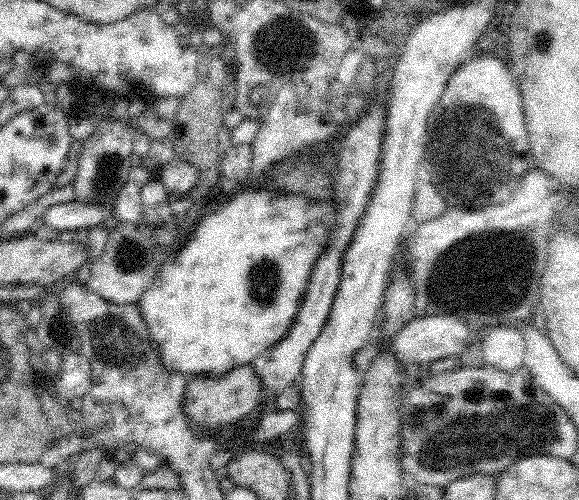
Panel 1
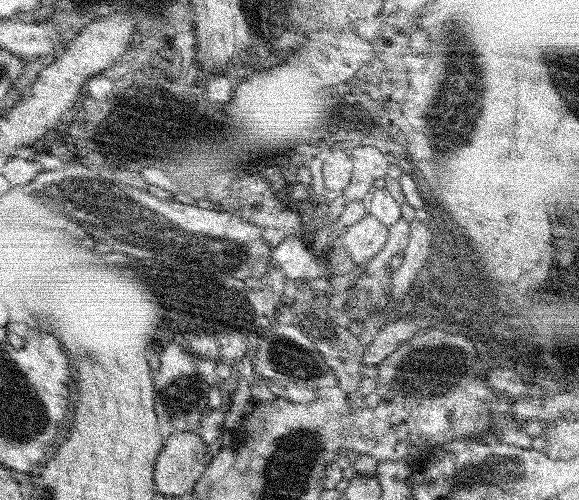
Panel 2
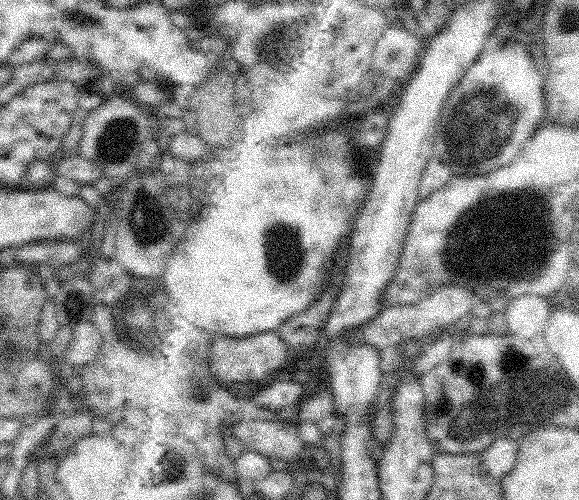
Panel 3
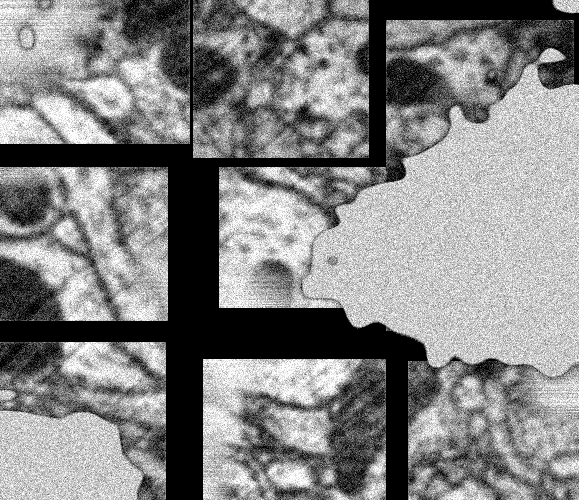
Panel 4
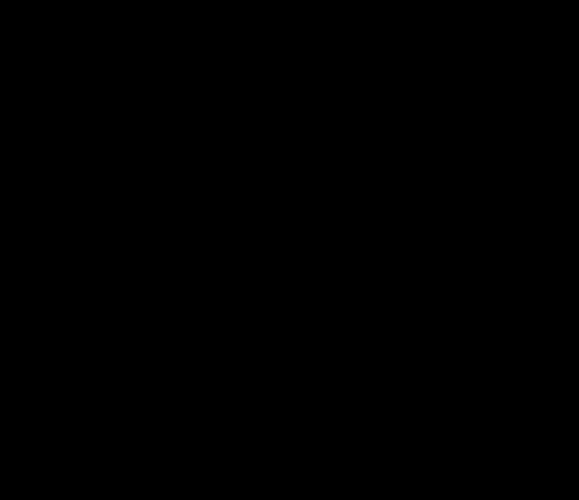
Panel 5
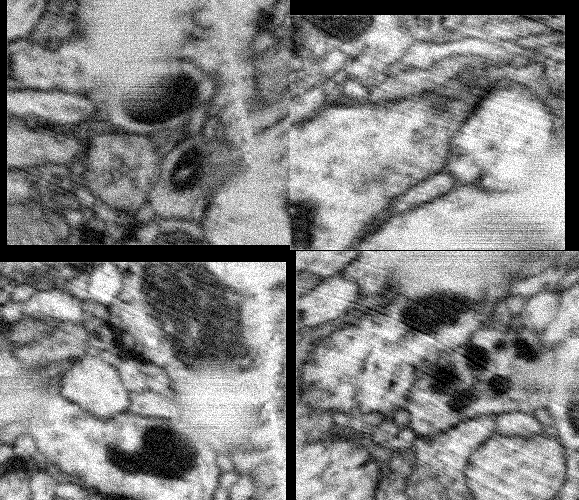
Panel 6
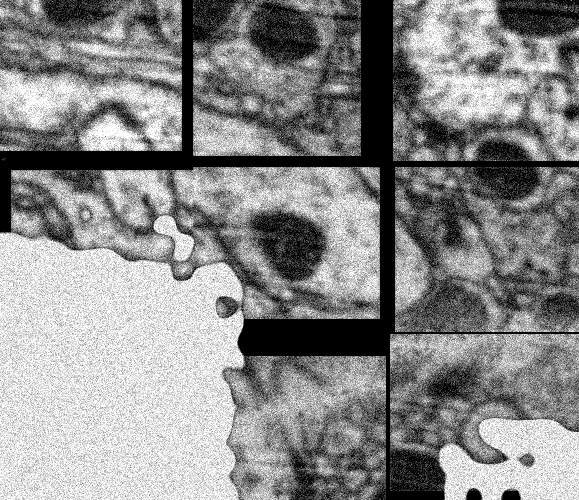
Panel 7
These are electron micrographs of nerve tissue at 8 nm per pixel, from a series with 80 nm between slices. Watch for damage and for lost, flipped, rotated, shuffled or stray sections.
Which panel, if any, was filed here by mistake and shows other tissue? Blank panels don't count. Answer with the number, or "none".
2

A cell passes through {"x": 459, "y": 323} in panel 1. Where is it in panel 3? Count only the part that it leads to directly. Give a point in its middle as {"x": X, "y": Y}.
{"x": 447, "y": 305}

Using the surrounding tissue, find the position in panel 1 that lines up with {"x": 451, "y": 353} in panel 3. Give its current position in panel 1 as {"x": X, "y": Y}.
{"x": 427, "y": 383}

